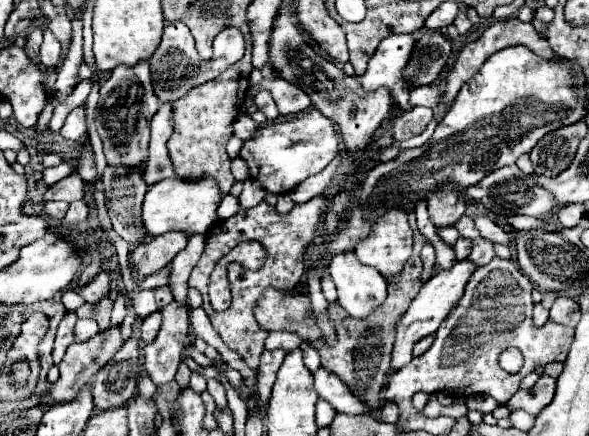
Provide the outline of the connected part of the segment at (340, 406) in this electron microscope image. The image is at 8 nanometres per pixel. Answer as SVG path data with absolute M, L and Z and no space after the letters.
M320 368L318 372L314 372L314 390L336 412L362 414L360 400L354 400L354 396L350 396L350 390L346 390L346 386L342 384L342 380L338 380L334 374L326 372L324 368Z

